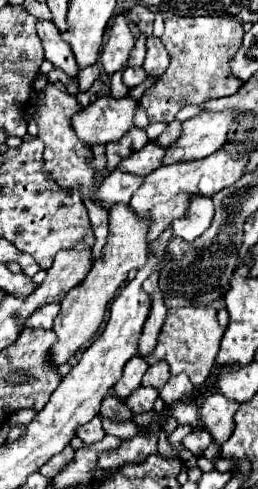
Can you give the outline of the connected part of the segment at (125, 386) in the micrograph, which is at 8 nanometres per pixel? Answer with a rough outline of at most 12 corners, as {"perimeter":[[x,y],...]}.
{"perimeter":[[143,357],[127,361],[115,395],[127,399],[147,371]]}

